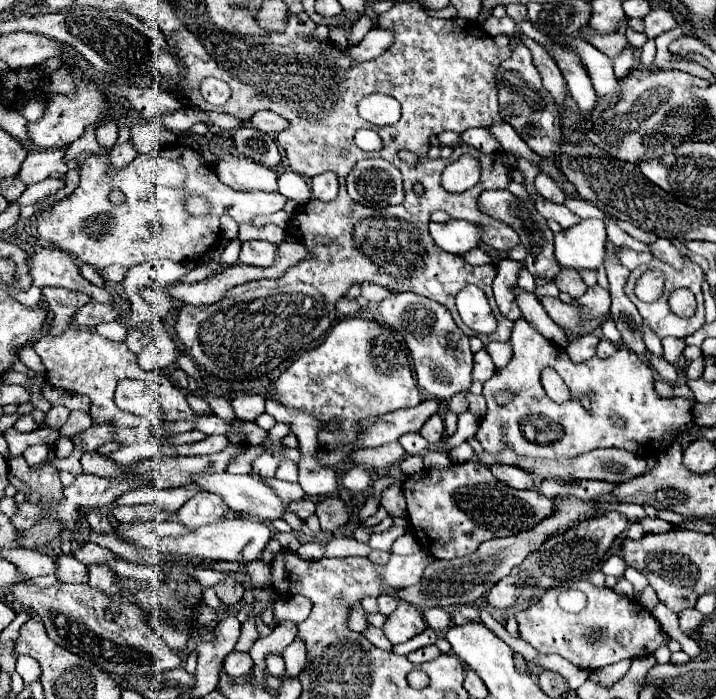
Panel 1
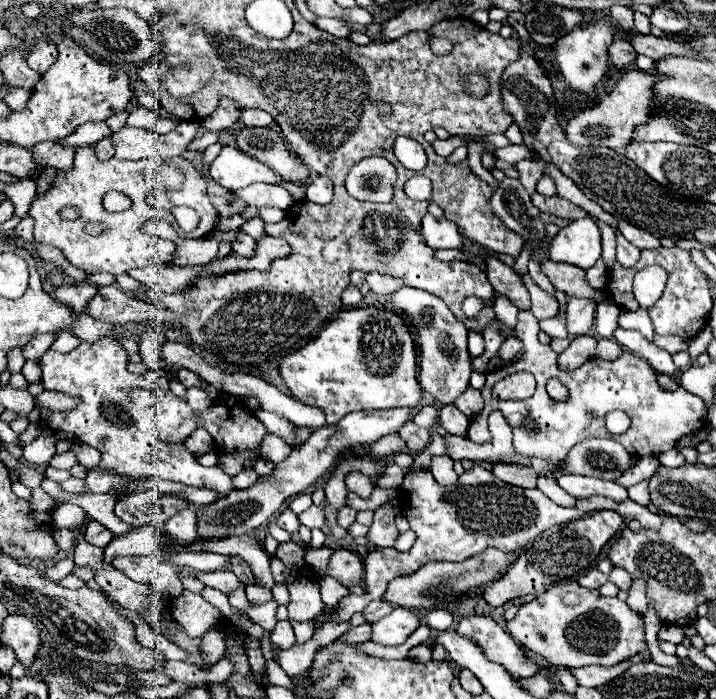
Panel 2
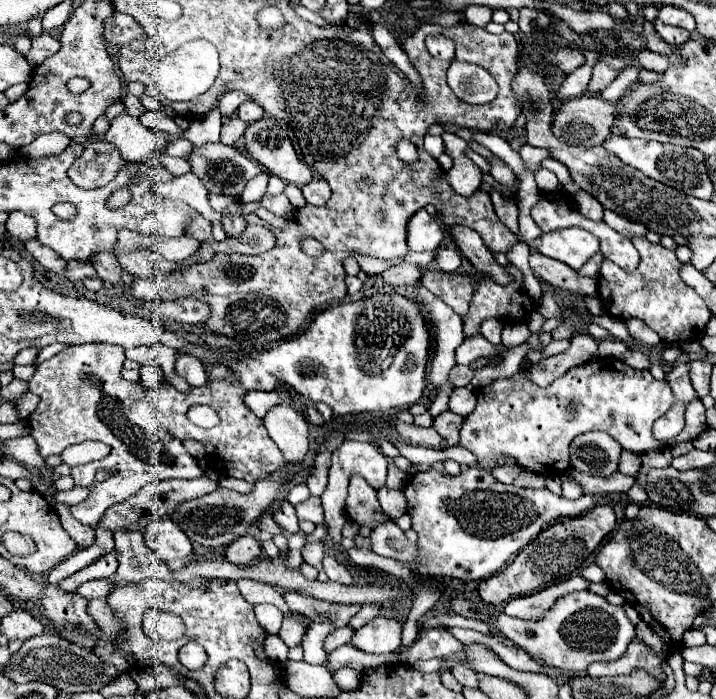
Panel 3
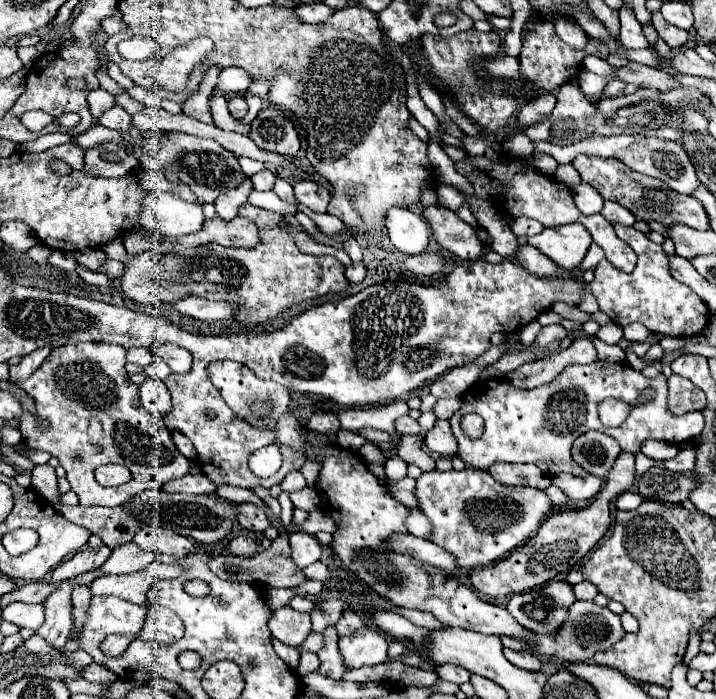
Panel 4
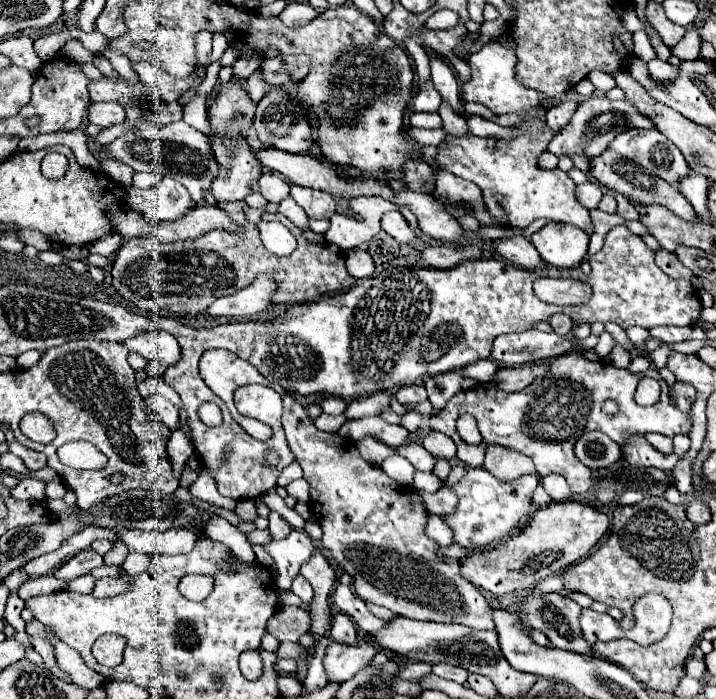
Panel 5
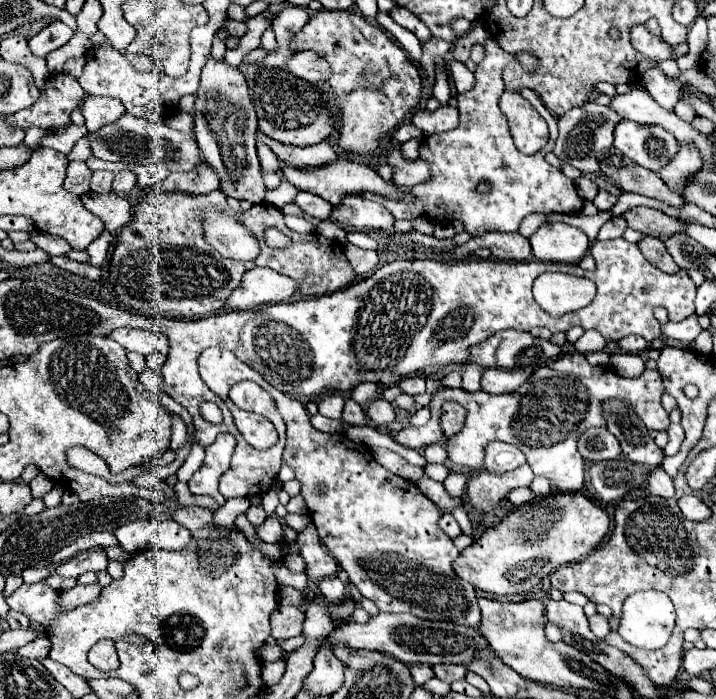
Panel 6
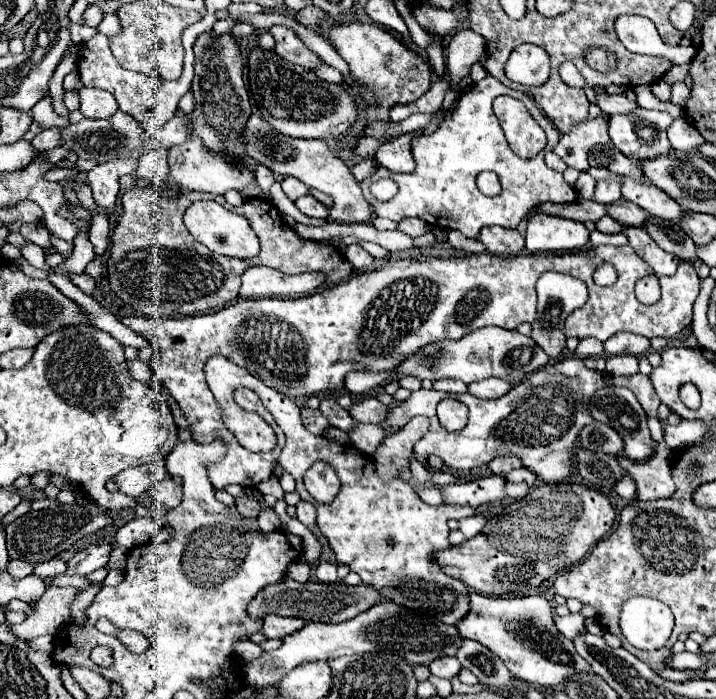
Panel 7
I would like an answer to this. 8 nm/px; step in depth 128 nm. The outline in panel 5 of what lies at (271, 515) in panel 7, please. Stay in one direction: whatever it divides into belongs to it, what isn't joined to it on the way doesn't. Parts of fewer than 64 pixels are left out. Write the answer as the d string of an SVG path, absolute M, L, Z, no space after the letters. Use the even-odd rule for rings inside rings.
M266 528L266 530L254 530L254 532L250 532L248 534L248 542L250 544L268 544L272 540L272 536L270 536L270 530Z

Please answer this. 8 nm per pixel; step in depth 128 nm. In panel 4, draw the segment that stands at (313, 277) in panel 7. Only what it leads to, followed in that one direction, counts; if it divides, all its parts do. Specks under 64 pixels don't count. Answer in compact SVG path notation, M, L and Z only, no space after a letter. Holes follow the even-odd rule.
M188 296L184 300L178 300L176 304L172 304L174 310L186 314L186 316L192 316L196 320L228 320L236 314L236 304L230 304L230 302L210 302L210 300L204 300L204 298L194 298L194 296Z

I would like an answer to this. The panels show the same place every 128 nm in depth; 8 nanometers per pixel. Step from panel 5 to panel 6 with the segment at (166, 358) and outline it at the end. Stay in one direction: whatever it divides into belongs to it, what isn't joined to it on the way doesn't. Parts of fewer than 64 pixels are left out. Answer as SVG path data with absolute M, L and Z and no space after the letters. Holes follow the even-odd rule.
M116 328L112 332L112 338L122 344L126 350L138 352L142 356L148 356L156 350L166 352L168 350L168 338L160 332L148 332L148 330L132 330L132 328Z

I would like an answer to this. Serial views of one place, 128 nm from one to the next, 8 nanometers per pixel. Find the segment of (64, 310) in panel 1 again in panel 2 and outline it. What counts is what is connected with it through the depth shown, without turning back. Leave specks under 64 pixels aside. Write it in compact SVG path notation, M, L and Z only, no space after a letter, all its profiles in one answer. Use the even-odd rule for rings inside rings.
M82 282L82 284L72 284L72 286L60 286L54 290L54 298L62 304L68 304L74 312L84 310L88 302L96 296L98 286ZM36 336L34 340L30 340L24 348L22 354L26 360L40 360L40 356L50 348L50 344L54 342L56 336Z

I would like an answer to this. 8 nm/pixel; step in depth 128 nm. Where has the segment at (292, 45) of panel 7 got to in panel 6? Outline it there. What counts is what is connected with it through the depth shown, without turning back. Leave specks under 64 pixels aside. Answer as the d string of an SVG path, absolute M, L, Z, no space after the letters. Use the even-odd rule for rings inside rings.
M284 6L282 12L278 12L278 16L272 20L272 30L276 34L276 50L274 50L274 54L264 58L262 66L278 68L278 66L284 66L290 56L294 56L296 50L290 48L292 38L296 36L296 32L302 30L302 24L306 24L308 18L310 16L304 8Z

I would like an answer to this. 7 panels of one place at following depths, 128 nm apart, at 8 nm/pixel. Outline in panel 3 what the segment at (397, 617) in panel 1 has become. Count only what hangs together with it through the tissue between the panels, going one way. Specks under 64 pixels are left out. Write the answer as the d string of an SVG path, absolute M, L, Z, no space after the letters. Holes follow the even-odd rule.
M394 618L390 620L370 620L366 626L354 632L354 636L348 640L350 646L358 650L366 650L372 654L386 654L396 652L400 648L400 636L402 636L402 624Z

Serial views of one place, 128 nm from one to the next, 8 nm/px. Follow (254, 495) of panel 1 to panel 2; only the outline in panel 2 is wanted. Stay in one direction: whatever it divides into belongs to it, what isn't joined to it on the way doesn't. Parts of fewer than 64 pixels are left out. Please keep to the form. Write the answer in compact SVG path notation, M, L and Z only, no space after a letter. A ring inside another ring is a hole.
M116 338L98 340L98 342L82 342L68 354L60 354L54 350L44 352L40 358L44 390L54 390L68 396L78 396L80 404L72 410L54 412L54 418L44 418L40 424L40 436L24 446L24 460L28 464L48 464L56 454L58 440L80 440L90 444L102 452L102 460L96 470L118 474L132 482L158 476L162 480L182 482L186 486L196 488L216 488L218 496L228 496L232 490L232 478L220 468L204 468L198 464L194 454L190 454L184 444L136 444L134 438L134 422L126 418L126 396L134 388L144 388L144 376L130 374L126 370L128 354L120 346Z

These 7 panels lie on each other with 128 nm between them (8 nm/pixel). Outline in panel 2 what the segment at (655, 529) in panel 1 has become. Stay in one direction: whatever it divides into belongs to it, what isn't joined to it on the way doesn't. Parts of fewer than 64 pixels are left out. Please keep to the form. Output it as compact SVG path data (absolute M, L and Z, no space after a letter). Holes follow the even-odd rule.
M474 464L470 470L466 470L458 478L458 482L452 486L440 486L434 480L432 472L428 470L408 472L402 484L402 510L410 522L410 528L418 536L414 546L408 552L398 552L390 548L376 548L368 552L368 556L364 558L366 594L344 596L338 602L338 608L334 612L320 614L318 626L324 626L326 622L336 622L336 624L348 622L350 616L354 612L362 612L370 600L382 598L390 580L398 576L408 576L430 560L462 562L466 558L482 554L490 546L500 548L502 552L516 552L520 548L526 548L530 542L534 542L534 538L540 536L544 530L582 518L584 514L594 510L614 510L622 514L626 520L636 518L646 528L660 526L660 514L652 514L648 508L632 502L630 498L624 502L616 502L606 496L590 496L590 498L578 500L576 506L572 508L564 508L554 504L538 488L526 490L526 488L518 488L512 484L504 484L502 480L496 480L496 476L480 464Z

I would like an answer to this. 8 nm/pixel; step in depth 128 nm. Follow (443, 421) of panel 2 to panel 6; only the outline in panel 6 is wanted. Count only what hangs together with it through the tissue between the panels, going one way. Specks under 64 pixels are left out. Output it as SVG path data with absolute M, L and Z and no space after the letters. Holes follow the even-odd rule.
M432 444L432 446L428 446L428 448L424 448L424 458L430 462L430 464L442 464L442 462L446 462L446 458L448 458L448 454L444 452L444 448L440 448L440 444Z

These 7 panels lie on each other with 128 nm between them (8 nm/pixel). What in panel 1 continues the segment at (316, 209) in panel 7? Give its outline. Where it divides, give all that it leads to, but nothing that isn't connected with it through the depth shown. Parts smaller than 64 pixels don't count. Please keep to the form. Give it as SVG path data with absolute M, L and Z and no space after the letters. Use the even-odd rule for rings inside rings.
M324 172L312 178L312 198L330 202L338 194L338 176L334 172Z

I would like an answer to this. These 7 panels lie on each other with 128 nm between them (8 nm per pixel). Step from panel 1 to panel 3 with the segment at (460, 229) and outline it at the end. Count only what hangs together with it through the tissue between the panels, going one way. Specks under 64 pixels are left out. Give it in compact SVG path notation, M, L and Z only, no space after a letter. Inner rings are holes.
M418 210L412 214L406 226L406 244L410 250L426 252L436 250L444 238L444 226L432 218L426 210Z

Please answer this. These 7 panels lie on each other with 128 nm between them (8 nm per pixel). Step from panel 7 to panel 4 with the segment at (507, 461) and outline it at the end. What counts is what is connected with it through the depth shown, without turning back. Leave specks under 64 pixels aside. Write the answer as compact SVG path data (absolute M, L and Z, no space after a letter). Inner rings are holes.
M494 462L488 472L494 480L506 486L534 486L534 488L548 488L552 482L550 478L536 468L534 464L508 464L508 462Z

